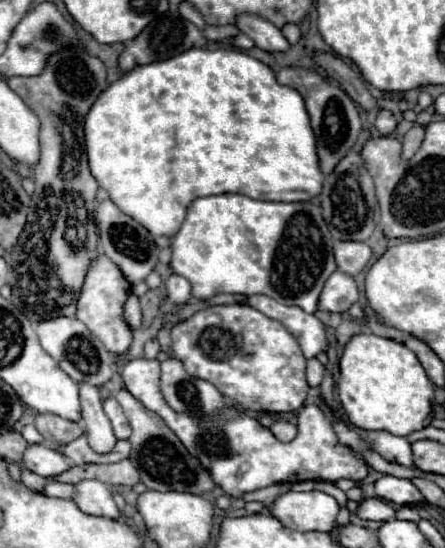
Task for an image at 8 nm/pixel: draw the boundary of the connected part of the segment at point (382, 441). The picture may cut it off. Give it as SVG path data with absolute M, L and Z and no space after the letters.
M377 432L375 440L373 440L373 450L377 454L381 454L387 462L395 462L401 466L415 468L411 444L401 436L393 436L389 432Z

